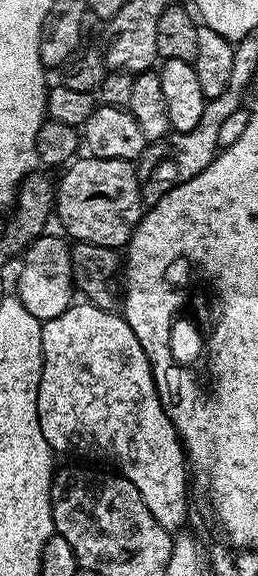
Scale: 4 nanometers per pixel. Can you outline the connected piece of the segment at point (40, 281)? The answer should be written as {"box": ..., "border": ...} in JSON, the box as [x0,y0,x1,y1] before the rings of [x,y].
{"box":[16,235,76,322],"border":[[[43,235],[30,242],[21,254],[16,295],[37,321],[45,322],[64,315],[76,297],[72,271],[71,242],[65,236]]]}

